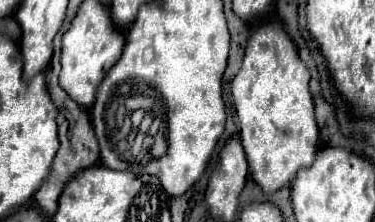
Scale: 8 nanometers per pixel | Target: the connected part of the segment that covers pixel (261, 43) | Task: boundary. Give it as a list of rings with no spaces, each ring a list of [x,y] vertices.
[[[267,20],[251,32],[243,66],[235,76],[231,90],[241,126],[239,138],[247,154],[249,170],[263,192],[275,192],[287,186],[299,168],[311,166],[315,160],[319,128],[315,122],[309,80],[309,70],[279,20]]]

